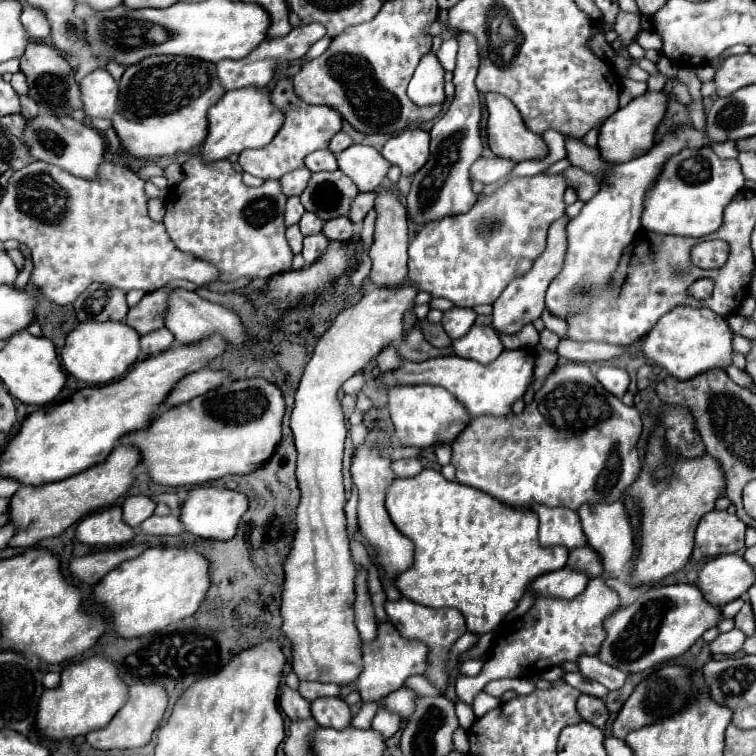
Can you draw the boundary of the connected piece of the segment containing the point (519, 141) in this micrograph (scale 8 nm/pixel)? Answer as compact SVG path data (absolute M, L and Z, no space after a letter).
M486 93L486 135L488 147L498 157L508 157L514 161L538 159L546 155L546 145L540 135L526 131L518 109L498 93Z

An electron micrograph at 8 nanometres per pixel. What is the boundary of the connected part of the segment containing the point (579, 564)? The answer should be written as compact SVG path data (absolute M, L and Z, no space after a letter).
M590 545L572 549L570 551L570 559L568 559L568 567L580 569L580 571L584 571L590 577L600 577L604 573L602 559L594 553L594 549Z

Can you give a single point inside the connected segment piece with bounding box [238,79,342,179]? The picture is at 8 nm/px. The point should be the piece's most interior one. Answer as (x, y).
(307, 128)

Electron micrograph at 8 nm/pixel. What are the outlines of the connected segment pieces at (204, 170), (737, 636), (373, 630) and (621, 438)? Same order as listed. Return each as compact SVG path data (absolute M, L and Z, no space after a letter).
M198 155L190 157L182 165L182 171L186 177L176 189L168 189L164 199L164 225L178 249L214 263L222 273L224 283L244 275L256 279L290 271L294 253L284 237L286 197L282 195L278 181L266 181L256 189L246 187L242 175L232 169L230 161L208 163Z
M732 629L728 633L720 633L712 643L710 643L710 651L714 655L734 655L742 649L746 641L746 635L740 629Z
M360 569L356 575L356 629L364 643L372 643L378 635L378 621L374 617L374 607L370 601L368 585L366 585L366 569Z
M564 363L564 365L558 365L556 371L546 379L544 387L540 391L536 391L536 397L530 405L526 405L524 413L522 415L508 415L506 421L508 423L516 423L518 419L522 417L522 425L520 429L514 431L514 437L520 439L520 441L506 441L502 435L504 427L500 427L500 423L488 415L482 415L482 417L476 417L474 421L470 421L470 425L466 427L466 431L458 437L458 441L452 443L452 465L456 467L456 481L462 483L462 485L468 485L468 487L474 487L474 489L480 489L480 491L486 491L488 495L494 495L496 499L504 501L506 505L512 505L512 507L532 507L532 505L538 505L538 503L544 503L548 507L568 507L568 509L578 509L582 503L612 503L610 499L618 501L622 497L622 491L638 477L640 473L640 457L638 457L638 451L636 451L636 443L638 443L638 437L642 433L642 421L640 421L640 413L636 411L636 407L628 407L622 403L622 399L618 399L616 395L608 393L602 383L598 383L598 379L590 373L588 365L584 363Z

